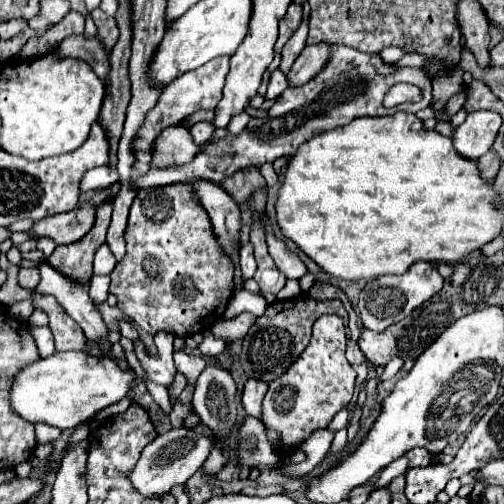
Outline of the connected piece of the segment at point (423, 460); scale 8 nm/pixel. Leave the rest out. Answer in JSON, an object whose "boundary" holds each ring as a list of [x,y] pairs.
{"boundary":[[[413,448],[407,452],[409,468],[421,467],[430,464],[431,455],[425,448]]]}

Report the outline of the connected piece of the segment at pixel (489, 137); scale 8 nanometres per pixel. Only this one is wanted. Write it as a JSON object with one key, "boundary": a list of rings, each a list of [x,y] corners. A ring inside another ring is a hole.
{"boundary":[[[493,110],[471,112],[465,122],[453,132],[453,146],[459,156],[479,160],[493,144],[501,128],[501,116]]]}

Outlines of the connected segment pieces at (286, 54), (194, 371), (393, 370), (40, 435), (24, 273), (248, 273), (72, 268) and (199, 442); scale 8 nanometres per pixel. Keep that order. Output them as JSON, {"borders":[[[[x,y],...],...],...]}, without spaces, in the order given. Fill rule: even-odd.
{"borders":[[[[303,22],[299,26],[299,30],[293,32],[293,36],[287,40],[285,48],[283,48],[283,58],[281,58],[281,72],[287,74],[287,70],[291,68],[291,62],[295,62],[295,58],[301,54],[301,50],[305,48],[305,38],[307,38],[307,24]]],[[[173,352],[175,356],[175,364],[177,364],[177,370],[185,376],[187,380],[187,386],[185,390],[179,394],[177,400],[181,400],[183,404],[191,404],[191,396],[193,396],[193,390],[195,390],[195,382],[199,378],[199,374],[203,372],[203,368],[207,366],[205,358],[203,356],[187,356],[185,352]]],[[[399,356],[392,358],[391,361],[384,367],[381,379],[387,380],[393,377],[401,369],[403,362],[403,359]]],[[[37,424],[35,426],[35,436],[37,436],[37,444],[51,444],[59,438],[61,430],[59,428],[53,428],[53,426],[47,426],[47,424]]],[[[21,268],[18,274],[20,286],[34,289],[39,284],[39,270],[37,268]]],[[[245,244],[245,246],[241,246],[241,252],[239,252],[239,256],[241,256],[241,262],[239,262],[239,268],[241,268],[241,278],[243,278],[243,282],[245,282],[245,280],[253,278],[255,270],[257,270],[257,264],[255,264],[255,258],[253,258],[251,244]]],[[[103,206],[103,210],[97,210],[97,220],[95,226],[91,228],[91,234],[87,234],[79,242],[57,246],[47,260],[49,266],[69,276],[71,280],[87,284],[93,274],[93,254],[101,244],[105,244],[109,220],[111,220],[111,206]]],[[[171,428],[167,432],[159,432],[159,436],[147,444],[141,452],[141,458],[133,466],[129,480],[133,488],[143,494],[145,498],[161,498],[171,492],[173,486],[185,484],[207,460],[207,454],[211,450],[211,436],[197,436],[193,432],[187,432],[181,428]]]]}

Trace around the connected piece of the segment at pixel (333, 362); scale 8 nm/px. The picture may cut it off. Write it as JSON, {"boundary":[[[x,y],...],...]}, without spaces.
{"boundary":[[[327,314],[323,318],[319,318],[313,326],[313,338],[309,342],[309,346],[303,350],[303,354],[285,370],[285,374],[281,378],[275,378],[269,384],[269,390],[263,398],[263,422],[277,430],[281,434],[281,452],[287,454],[291,450],[295,450],[311,432],[319,430],[319,428],[327,428],[329,422],[333,420],[333,416],[341,410],[347,408],[347,388],[351,388],[349,394],[353,394],[355,388],[355,370],[351,368],[351,364],[345,358],[345,328],[343,328],[343,320],[335,314]]]}

